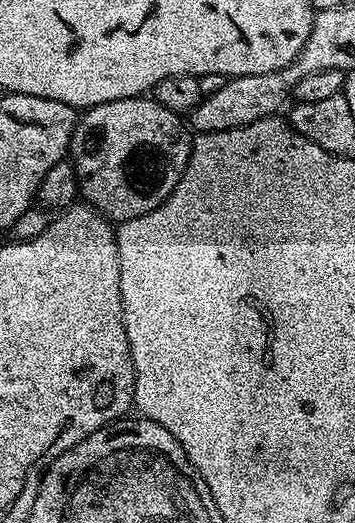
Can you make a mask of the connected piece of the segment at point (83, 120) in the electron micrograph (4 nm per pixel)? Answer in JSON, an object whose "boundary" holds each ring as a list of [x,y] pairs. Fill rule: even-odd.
{"boundary":[[[142,95],[115,99],[111,103],[96,105],[84,110],[77,118],[77,126],[69,144],[68,156],[77,172],[79,193],[88,204],[110,222],[120,223],[127,219],[142,217],[147,211],[155,211],[175,191],[179,179],[189,162],[193,150],[193,137],[188,124],[152,96]]]}

